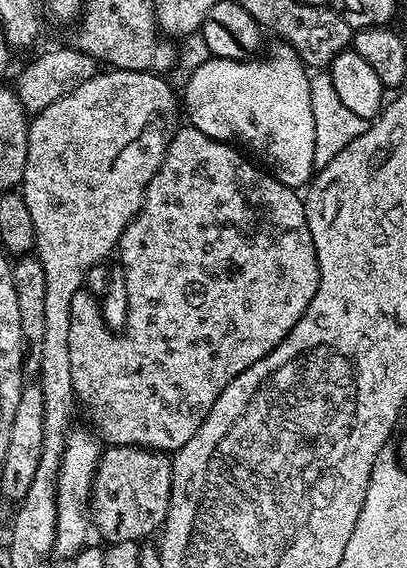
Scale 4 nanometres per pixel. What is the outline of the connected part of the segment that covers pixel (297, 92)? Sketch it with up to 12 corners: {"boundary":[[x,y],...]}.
{"boundary":[[288,43],[210,56],[188,124],[254,149],[279,183],[315,176],[311,73]]}

